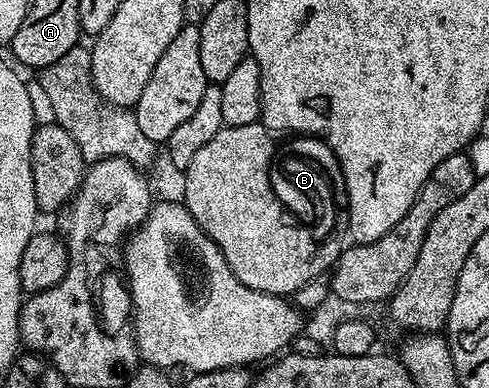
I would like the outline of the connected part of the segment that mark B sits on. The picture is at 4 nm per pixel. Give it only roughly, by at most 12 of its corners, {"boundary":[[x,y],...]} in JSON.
{"boundary":[[290,138],[270,162],[276,198],[322,238],[345,197],[323,141]]}

